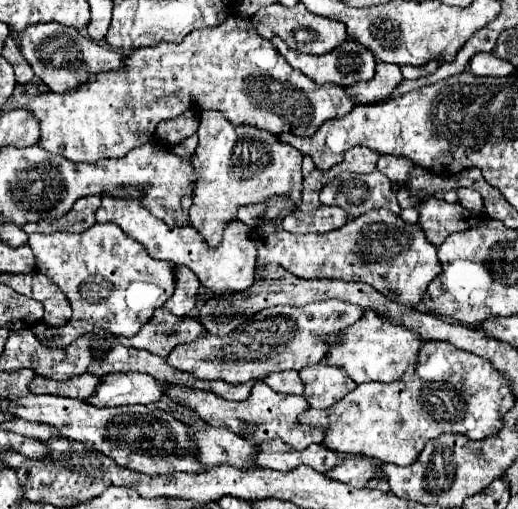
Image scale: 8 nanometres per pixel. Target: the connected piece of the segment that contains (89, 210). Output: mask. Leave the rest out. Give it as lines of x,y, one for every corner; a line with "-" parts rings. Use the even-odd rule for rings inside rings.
83,197
75,203
73,211
67,213
61,219
47,219
39,223
27,223
23,227
25,233
57,233
57,231
71,231
71,233
83,233
91,225
95,225
95,211
101,207
101,197

